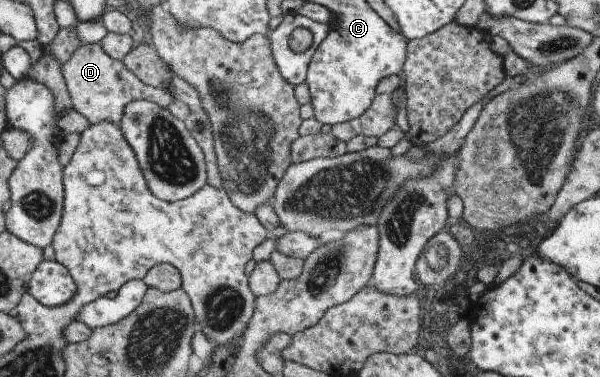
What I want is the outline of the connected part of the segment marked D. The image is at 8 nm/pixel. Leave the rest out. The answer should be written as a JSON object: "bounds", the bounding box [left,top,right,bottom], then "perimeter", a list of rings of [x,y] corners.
{"bounds":[60,42,174,125],"perimeter":[[[98,42],[81,43],[71,57],[60,65],[60,72],[72,108],[83,115],[89,124],[108,121],[117,125],[125,104],[133,100],[145,100],[167,109],[174,101],[167,88],[145,85],[133,73],[127,71],[120,60],[109,57]]]}

